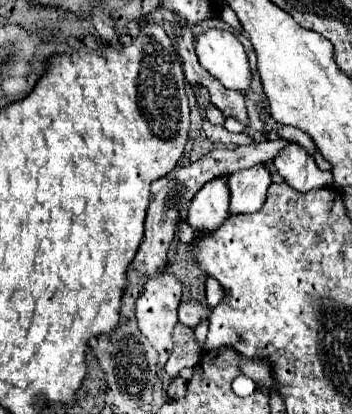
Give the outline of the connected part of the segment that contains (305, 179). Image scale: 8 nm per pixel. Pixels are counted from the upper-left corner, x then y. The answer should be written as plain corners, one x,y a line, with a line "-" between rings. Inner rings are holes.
295,141
287,143
279,155
273,159
279,175
297,191
307,193
317,187
333,185
331,171
323,171
317,167
315,159

